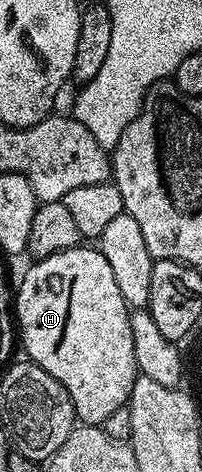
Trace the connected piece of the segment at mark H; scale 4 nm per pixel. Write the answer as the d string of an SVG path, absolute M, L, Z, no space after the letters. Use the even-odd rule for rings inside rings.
M79 244L72 250L65 250L47 258L40 258L33 263L34 267L23 276L22 283L19 286L17 283L16 286L16 326L20 331L21 349L22 346L26 349L25 357L40 368L44 368L44 372L48 372L48 376L55 378L66 389L74 405L75 419L88 426L101 426L104 420L108 420L108 416L112 416L112 412L116 412L116 408L129 403L132 384L140 376L140 371L136 364L136 348L132 348L131 307L126 305L124 296L120 296L120 288L112 277L112 268L109 266L108 260L104 260L102 251L97 248L89 250L86 246L89 245Z

